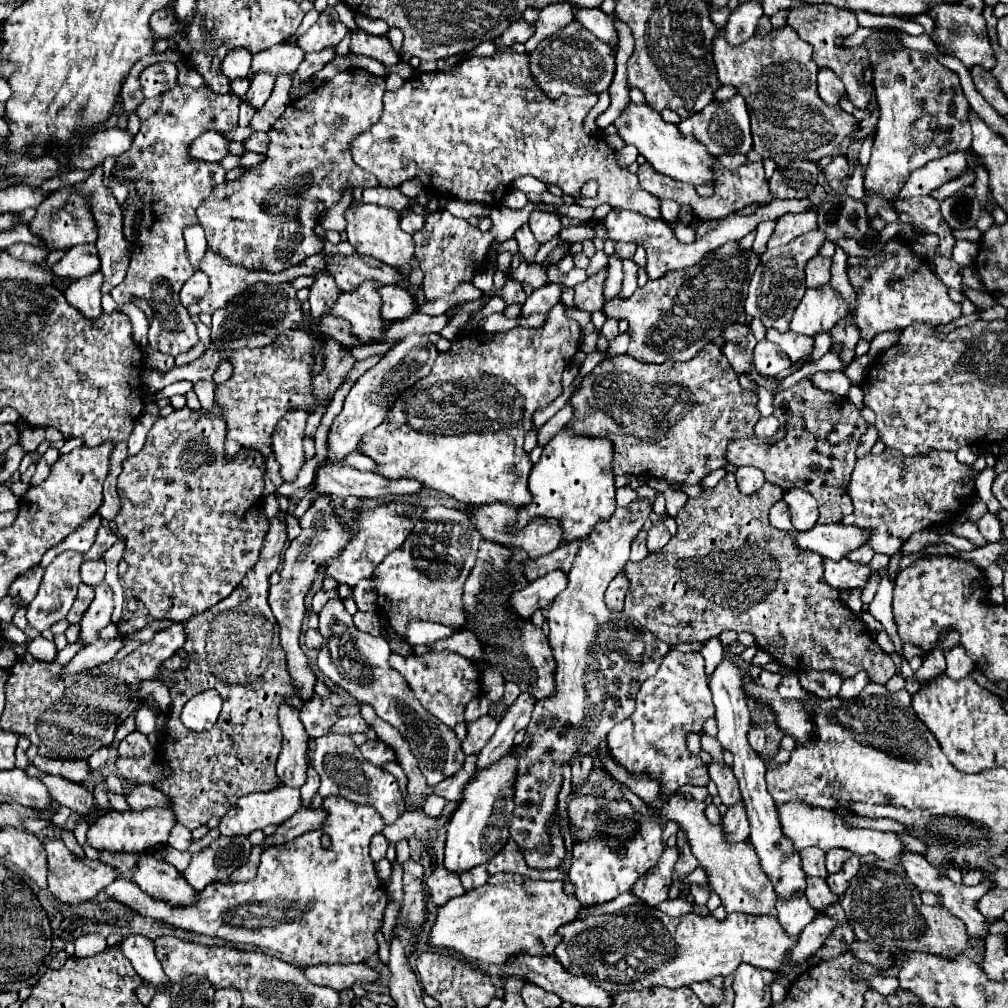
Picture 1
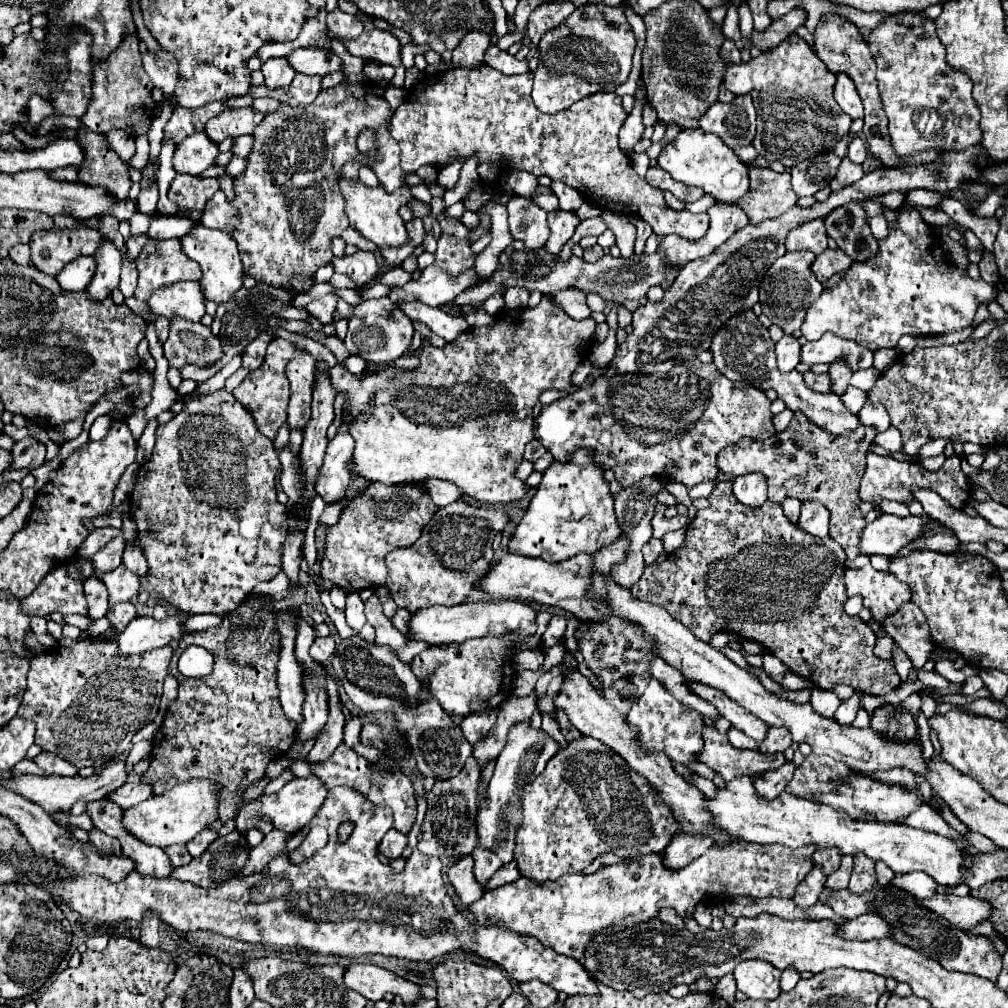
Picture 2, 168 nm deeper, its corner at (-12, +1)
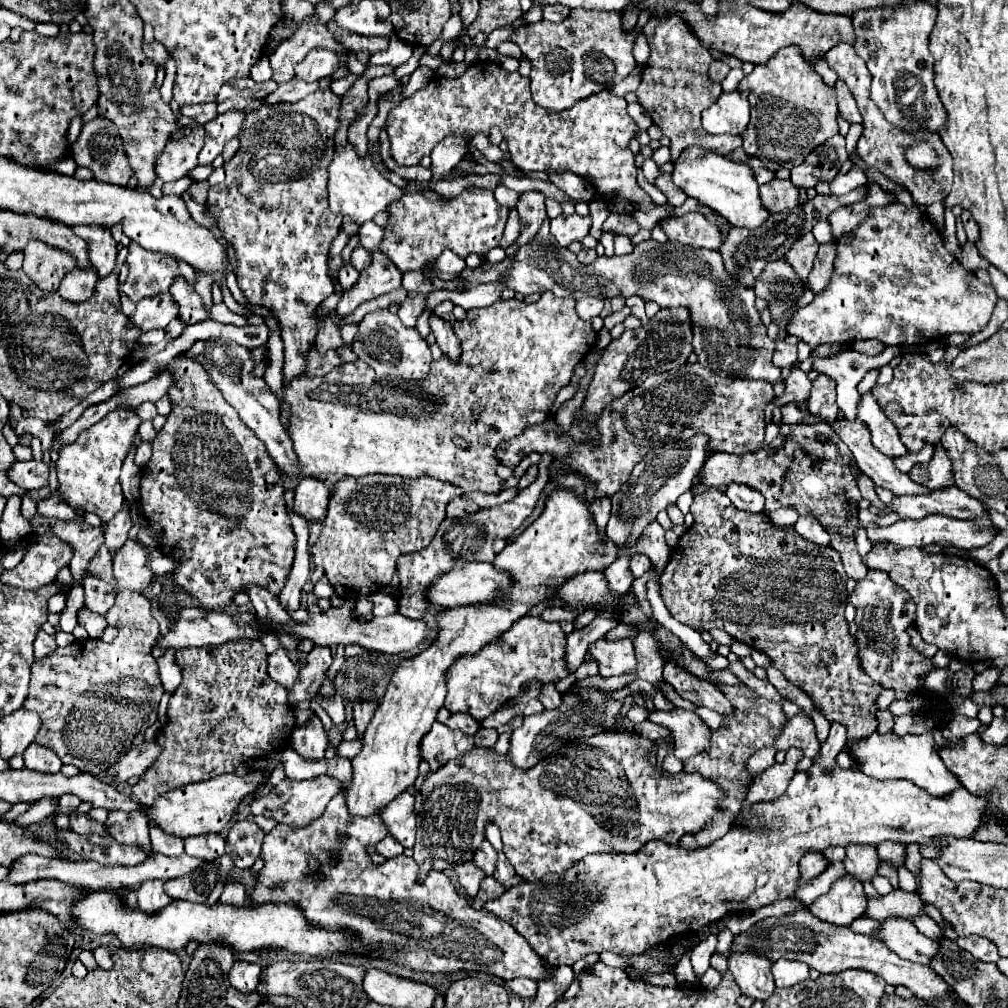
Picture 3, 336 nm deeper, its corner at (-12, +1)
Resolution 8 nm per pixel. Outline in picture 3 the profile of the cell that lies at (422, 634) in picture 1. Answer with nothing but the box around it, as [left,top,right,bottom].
[369,591,397,617]

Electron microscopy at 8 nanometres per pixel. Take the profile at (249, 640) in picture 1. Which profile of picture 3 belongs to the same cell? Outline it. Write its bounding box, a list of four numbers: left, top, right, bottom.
[133,639,295,807]

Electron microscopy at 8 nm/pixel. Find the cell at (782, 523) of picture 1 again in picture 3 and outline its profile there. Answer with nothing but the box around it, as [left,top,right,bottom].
[769,507,799,527]

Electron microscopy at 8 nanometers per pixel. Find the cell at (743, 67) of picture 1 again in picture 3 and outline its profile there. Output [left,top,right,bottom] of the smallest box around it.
[737,45,839,169]

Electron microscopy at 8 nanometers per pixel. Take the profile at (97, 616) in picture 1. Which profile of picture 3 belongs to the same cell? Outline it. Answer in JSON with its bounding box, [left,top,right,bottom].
[113,539,153,593]

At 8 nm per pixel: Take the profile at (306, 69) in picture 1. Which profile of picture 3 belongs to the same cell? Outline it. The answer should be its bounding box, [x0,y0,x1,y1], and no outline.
[217,79,267,113]

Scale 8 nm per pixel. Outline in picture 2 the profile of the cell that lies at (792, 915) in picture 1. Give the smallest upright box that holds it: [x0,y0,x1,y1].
[793,867,825,909]

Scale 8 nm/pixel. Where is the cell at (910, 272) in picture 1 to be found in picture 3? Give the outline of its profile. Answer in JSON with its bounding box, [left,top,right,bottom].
[789,203,997,349]

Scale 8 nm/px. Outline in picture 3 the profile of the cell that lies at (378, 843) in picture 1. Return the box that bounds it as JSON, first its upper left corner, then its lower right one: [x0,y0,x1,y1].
[375,835,403,859]

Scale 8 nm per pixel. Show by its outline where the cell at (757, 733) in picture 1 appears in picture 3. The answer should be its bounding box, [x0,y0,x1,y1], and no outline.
[663,665,735,717]

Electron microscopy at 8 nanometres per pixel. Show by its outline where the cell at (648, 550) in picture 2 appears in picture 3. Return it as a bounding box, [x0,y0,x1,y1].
[631,553,651,577]

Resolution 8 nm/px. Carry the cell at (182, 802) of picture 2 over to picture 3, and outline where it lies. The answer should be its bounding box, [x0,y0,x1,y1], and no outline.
[149,773,261,839]

